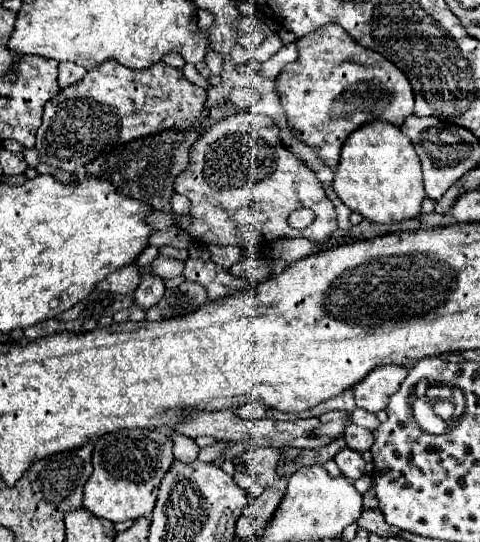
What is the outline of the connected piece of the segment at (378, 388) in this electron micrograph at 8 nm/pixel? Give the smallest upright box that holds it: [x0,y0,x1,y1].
[353,366,407,412]

